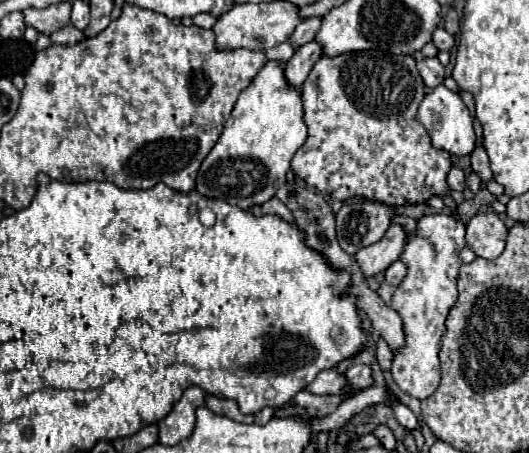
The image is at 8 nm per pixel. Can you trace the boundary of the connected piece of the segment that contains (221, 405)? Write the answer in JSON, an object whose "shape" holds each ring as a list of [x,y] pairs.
{"shape":[[[207,396],[205,398],[205,406],[217,414],[225,414],[237,422],[245,422],[245,424],[251,424],[253,416],[245,416],[241,414],[239,406],[235,400],[227,400],[227,398],[217,398],[217,396]]]}

